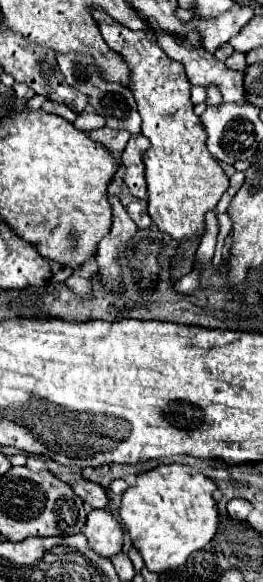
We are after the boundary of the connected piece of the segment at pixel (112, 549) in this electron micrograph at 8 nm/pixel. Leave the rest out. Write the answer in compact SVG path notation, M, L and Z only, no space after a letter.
M93 510L87 516L83 534L87 536L93 552L99 552L99 556L103 558L117 556L123 550L121 524L111 516L109 510Z

